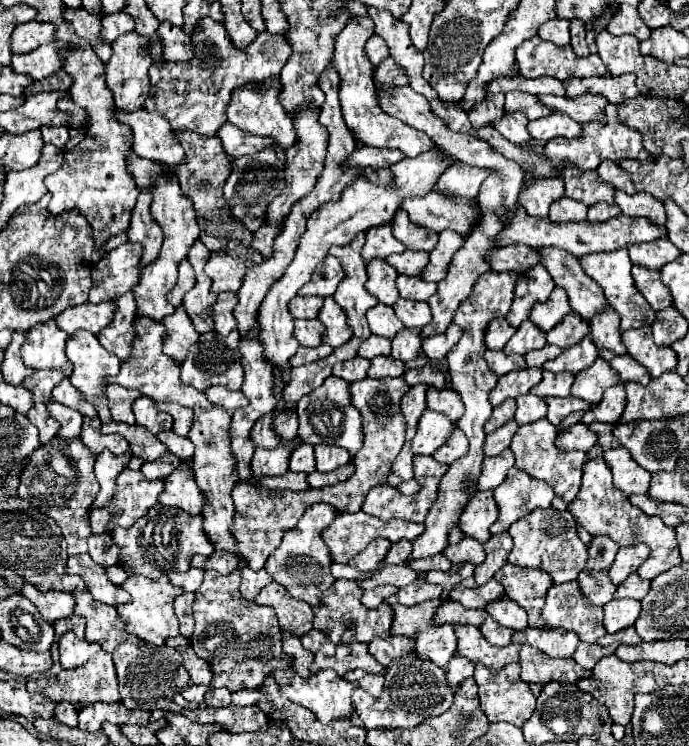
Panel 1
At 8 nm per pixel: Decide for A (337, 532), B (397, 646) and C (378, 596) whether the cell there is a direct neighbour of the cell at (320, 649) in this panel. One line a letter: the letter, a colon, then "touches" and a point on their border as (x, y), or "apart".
A: apart
B: touches (375, 657)
C: apart

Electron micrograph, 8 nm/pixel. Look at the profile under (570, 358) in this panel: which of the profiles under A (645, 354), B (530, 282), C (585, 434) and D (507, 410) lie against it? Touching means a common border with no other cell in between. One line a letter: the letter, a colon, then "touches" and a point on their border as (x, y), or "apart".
A: apart
B: apart
C: apart
D: apart

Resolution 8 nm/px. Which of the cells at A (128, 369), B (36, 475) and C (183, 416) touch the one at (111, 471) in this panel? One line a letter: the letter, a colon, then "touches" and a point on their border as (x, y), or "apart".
A: apart
B: touches (96, 479)
C: apart

